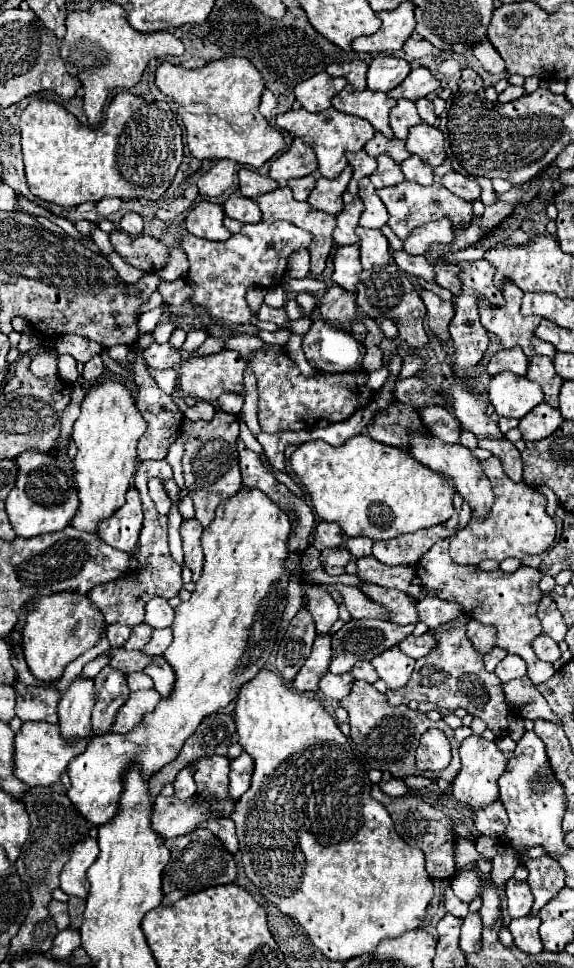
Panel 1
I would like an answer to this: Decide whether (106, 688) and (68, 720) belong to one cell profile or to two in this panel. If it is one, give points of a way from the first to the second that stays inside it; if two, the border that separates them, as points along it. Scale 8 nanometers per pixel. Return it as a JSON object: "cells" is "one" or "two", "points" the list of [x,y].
{"cells":"two","points":[[93,679],[94,689],[96,692],[96,702],[92,711],[91,724],[94,735]]}

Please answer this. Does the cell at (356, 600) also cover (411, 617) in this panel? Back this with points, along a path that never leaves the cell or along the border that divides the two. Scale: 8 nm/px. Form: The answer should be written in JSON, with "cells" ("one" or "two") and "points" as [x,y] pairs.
{"cells":"two","points":[[359,587],[369,598],[372,598],[372,601],[375,601],[378,605],[384,606],[384,609],[387,612],[389,612],[389,620]]}

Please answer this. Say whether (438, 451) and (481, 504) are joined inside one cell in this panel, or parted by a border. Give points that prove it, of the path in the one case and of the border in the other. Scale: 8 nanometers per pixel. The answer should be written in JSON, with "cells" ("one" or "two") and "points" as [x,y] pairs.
{"cells":"one","points":[[463,473],[480,502]]}

